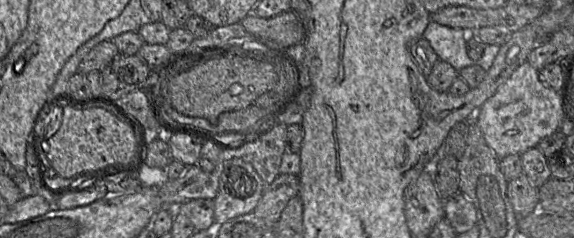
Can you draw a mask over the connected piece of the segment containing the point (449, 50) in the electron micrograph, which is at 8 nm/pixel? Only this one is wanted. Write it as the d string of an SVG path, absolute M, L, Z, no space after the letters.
M430 21L423 37L429 41L439 59L451 64L458 72L476 64L467 54L466 40L469 32Z

